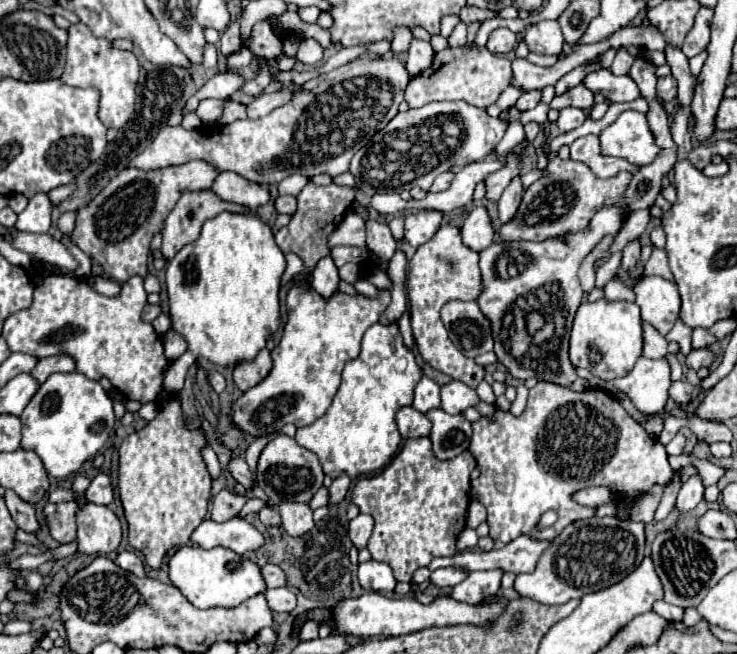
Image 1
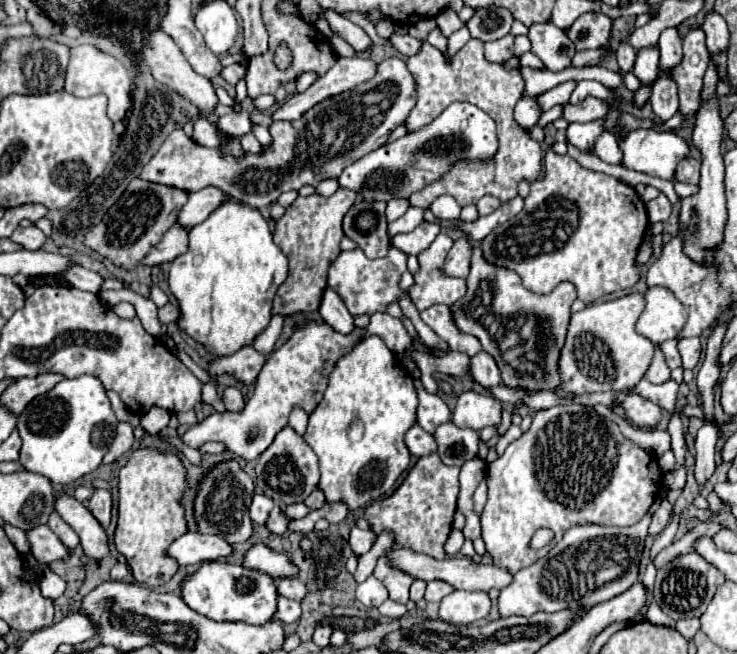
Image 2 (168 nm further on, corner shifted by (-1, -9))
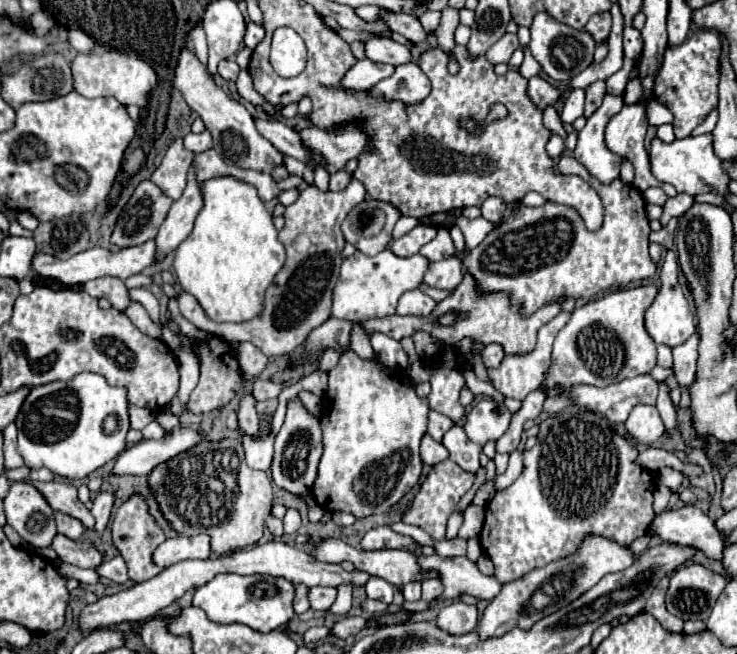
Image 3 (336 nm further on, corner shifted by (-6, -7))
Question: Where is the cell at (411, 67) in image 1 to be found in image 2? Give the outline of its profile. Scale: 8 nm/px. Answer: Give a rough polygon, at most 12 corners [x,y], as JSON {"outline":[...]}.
{"outline":[[392,32],[388,40],[400,54],[414,56],[420,40]]}

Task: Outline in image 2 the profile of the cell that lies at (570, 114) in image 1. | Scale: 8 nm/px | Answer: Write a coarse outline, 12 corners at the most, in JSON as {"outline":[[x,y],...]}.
{"outline":[[606,118],[570,124],[568,142],[578,150],[594,148]]}

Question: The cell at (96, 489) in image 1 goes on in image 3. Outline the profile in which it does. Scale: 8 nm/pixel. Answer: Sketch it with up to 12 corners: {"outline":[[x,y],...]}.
{"outline":[[99,492],[93,500],[95,530],[103,532],[111,508],[113,494]]}

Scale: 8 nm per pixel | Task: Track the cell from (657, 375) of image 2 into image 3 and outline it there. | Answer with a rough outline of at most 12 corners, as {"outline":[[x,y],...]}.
{"outline":[[659,382],[657,410],[671,432],[677,410],[669,398],[667,382]]}

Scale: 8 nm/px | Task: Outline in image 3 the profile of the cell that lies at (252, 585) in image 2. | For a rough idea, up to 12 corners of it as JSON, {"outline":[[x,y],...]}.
{"outline":[[217,574],[193,606],[259,632],[295,616],[285,578]]}

